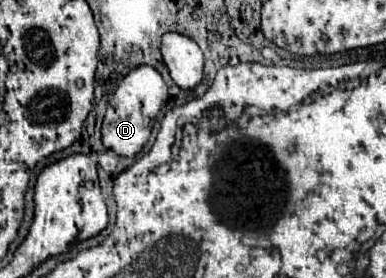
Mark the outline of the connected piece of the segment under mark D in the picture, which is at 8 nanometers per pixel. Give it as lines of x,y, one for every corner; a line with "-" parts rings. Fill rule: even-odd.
138,66
130,70
108,102
108,112
102,122
104,146
116,152
118,156
136,156
150,138
150,124
146,120
160,112
164,100
166,100
166,82
162,80
156,68

